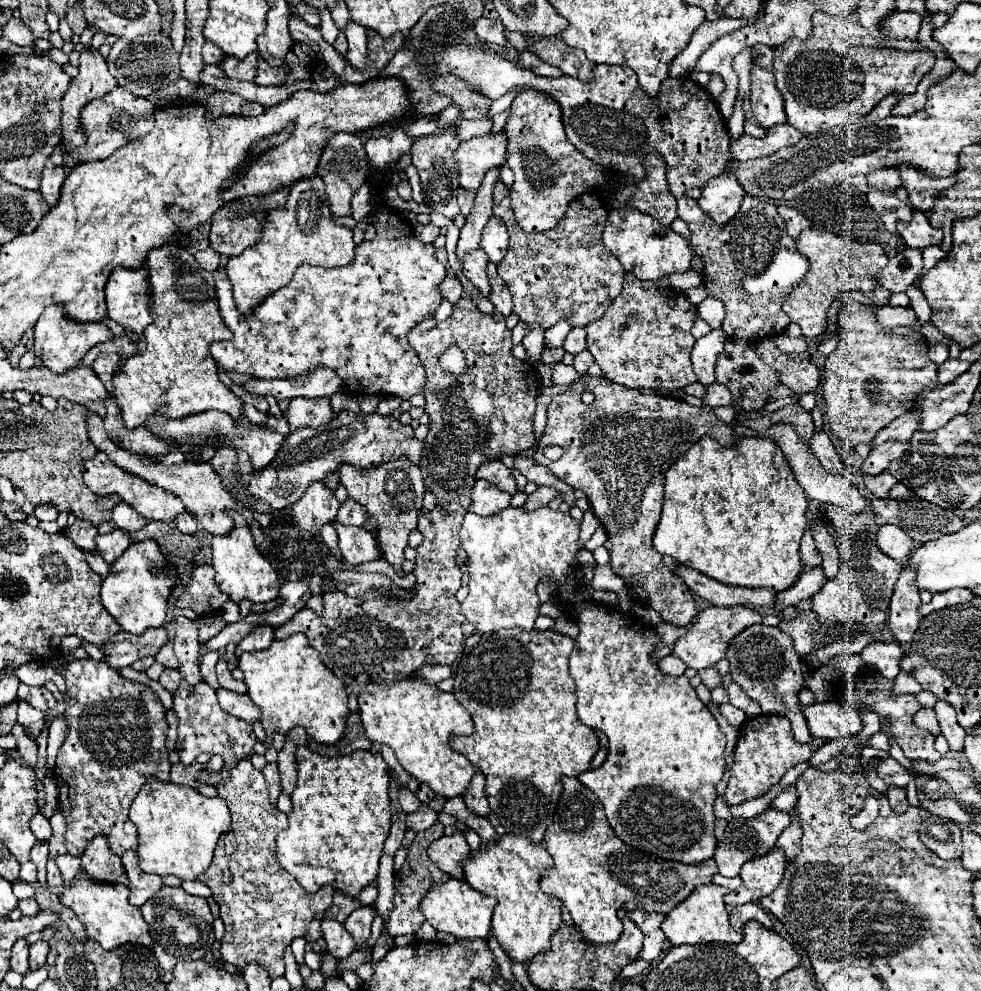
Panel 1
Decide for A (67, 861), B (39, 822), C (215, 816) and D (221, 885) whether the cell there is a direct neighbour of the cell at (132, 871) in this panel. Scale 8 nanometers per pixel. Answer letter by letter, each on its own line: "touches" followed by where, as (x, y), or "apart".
A: apart
B: apart
C: touches (142, 869)
D: apart

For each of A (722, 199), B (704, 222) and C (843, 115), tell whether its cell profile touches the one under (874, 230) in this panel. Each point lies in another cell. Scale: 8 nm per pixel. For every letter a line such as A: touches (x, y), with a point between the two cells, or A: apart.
A: apart
B: touches (799, 281)
C: apart

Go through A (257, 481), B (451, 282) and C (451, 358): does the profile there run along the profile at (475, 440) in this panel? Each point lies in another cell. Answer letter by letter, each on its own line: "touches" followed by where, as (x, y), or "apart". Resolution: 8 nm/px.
A: touches (421, 453)
B: touches (458, 298)
C: touches (450, 371)

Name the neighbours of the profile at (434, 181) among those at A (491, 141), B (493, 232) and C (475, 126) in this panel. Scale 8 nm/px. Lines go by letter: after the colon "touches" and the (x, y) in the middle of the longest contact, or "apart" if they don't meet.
A: touches (455, 164)
B: apart
C: touches (458, 133)

